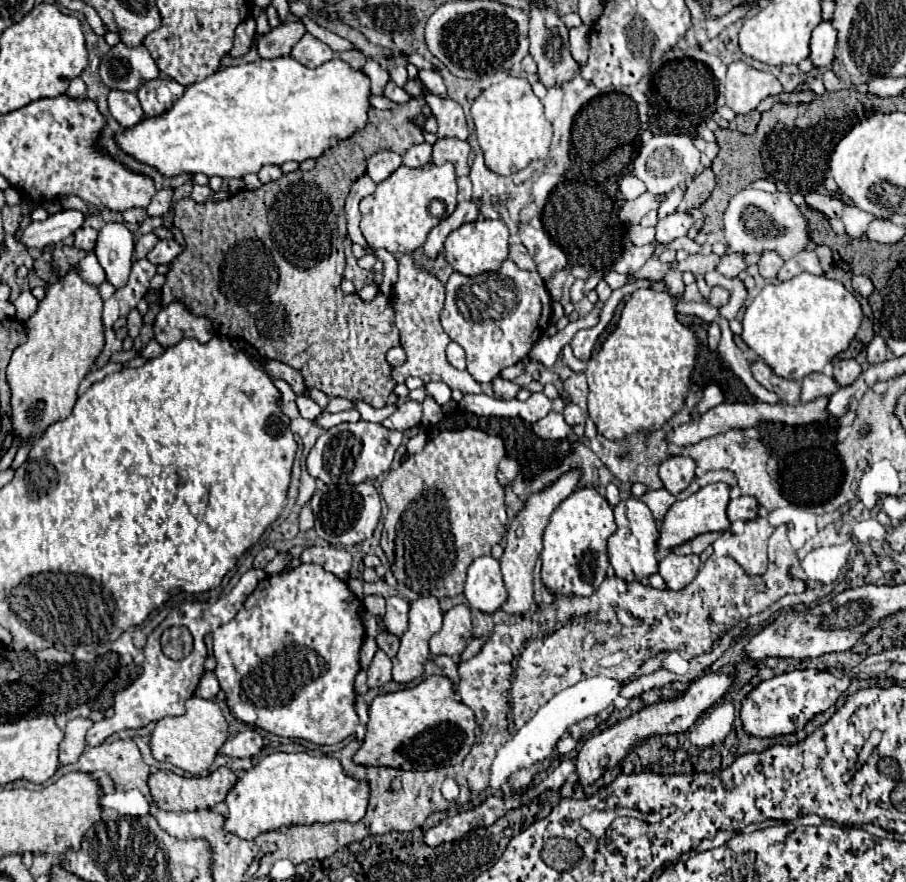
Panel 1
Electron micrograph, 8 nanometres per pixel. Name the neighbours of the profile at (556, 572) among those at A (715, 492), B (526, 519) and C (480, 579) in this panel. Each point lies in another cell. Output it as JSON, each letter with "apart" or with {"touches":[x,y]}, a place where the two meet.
{"A":"apart","B":{"touches":[548,521]},"C":"apart"}

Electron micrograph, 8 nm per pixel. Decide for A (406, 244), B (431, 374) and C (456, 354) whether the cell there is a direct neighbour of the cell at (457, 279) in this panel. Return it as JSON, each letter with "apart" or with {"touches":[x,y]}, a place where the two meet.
{"A":"apart","B":{"touches":[440,315]},"C":{"touches":[463,351]}}

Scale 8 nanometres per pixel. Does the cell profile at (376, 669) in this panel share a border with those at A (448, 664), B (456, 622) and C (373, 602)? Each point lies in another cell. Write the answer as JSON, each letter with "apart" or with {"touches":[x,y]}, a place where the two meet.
{"A":"apart","B":"apart","C":"apart"}

